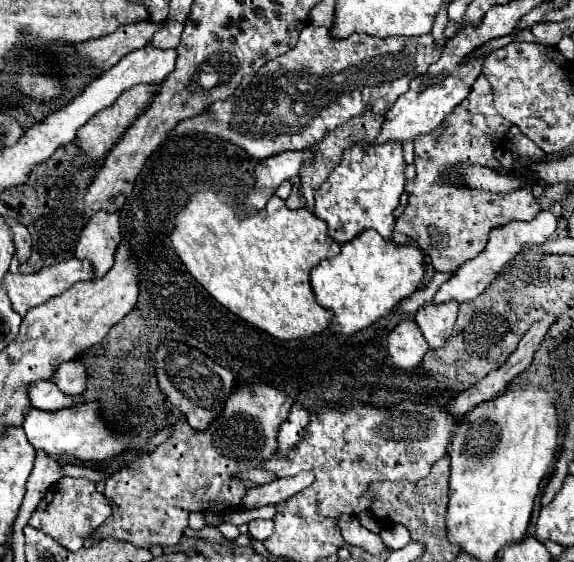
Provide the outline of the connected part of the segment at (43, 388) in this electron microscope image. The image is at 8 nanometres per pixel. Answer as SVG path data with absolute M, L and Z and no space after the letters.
M38 380L28 390L30 404L40 410L60 410L72 406L72 396L62 394L50 380Z

